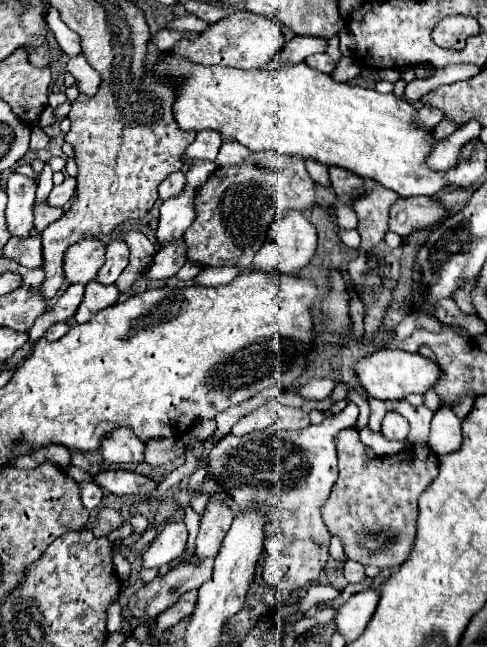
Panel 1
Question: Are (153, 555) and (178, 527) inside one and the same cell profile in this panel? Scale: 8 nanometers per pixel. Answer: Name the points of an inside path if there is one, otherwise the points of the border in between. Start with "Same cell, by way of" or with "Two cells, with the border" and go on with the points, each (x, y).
Same cell, by way of (155, 555)

